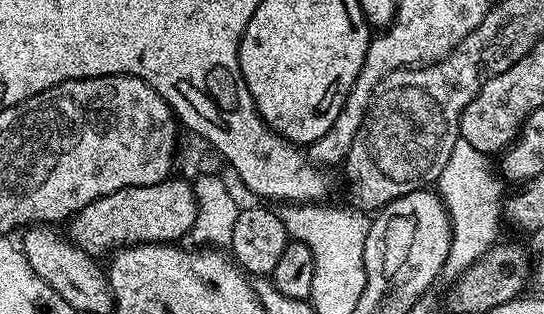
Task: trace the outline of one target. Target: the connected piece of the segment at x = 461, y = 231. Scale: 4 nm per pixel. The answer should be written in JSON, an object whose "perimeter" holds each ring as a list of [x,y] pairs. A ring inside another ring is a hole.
{"perimeter":[[[459,138],[435,183],[451,223],[451,245],[445,265],[446,275],[449,274],[451,278],[460,276],[482,252],[489,251],[497,243],[505,184],[488,160],[486,153],[474,149],[465,139]]]}

